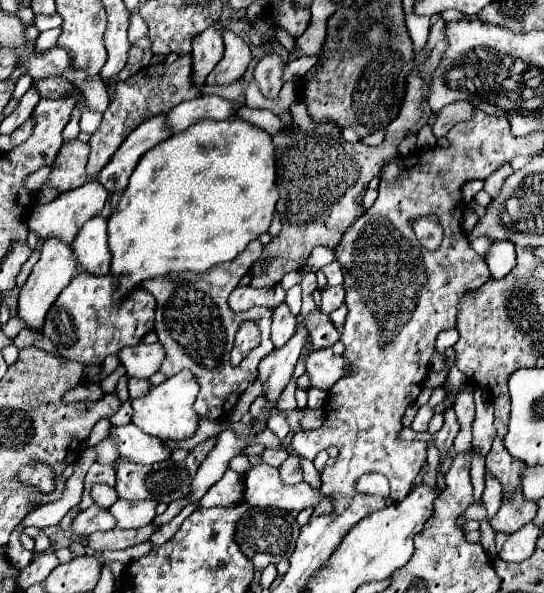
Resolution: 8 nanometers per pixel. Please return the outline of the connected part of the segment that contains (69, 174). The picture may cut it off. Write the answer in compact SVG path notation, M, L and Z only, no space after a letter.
M73 140L69 144L63 144L55 168L47 180L49 186L57 188L59 192L73 190L81 184L85 184L89 178L85 178L85 164L87 164L87 154L89 154L89 144L83 144L79 140Z

